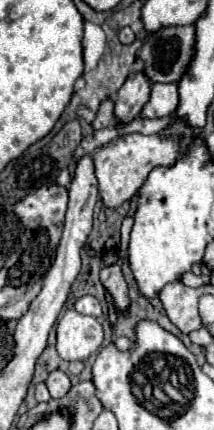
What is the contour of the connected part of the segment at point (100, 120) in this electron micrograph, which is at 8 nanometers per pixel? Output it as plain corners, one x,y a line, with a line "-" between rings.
106,99
106,101
100,103
100,109
98,109
98,113
96,113
96,119
92,121
94,131
106,129
106,127
112,123
112,119
114,119
114,103
112,103
110,99

